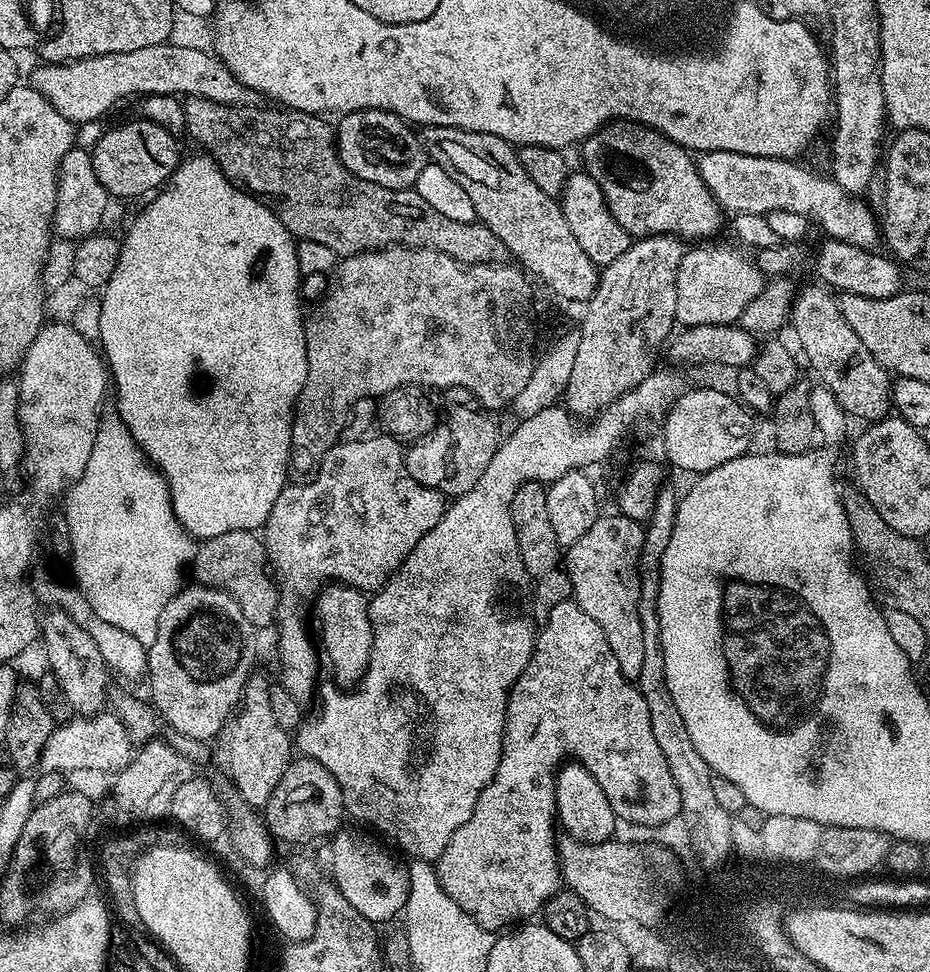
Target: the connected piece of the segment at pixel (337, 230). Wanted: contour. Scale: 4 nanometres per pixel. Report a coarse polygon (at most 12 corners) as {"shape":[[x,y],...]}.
{"shape":[[182,107],[186,136],[340,258],[509,259],[485,224],[350,174],[323,115]]}

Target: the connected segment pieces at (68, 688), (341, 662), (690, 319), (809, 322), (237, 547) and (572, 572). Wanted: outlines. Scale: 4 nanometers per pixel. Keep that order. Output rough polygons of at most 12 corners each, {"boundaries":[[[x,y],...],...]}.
{"boundaries":[[[70,614],[42,616],[47,667],[76,716],[110,700],[110,669]],[[339,582],[314,597],[319,643],[344,690],[360,683],[372,627],[361,589]],[[700,242],[678,266],[676,323],[736,324],[766,283],[751,255]],[[825,285],[799,289],[790,328],[849,417],[892,408],[890,373]],[[255,531],[203,541],[195,583],[230,594],[253,629],[277,619],[282,592]],[[601,515],[567,545],[572,596],[622,674],[642,671],[644,524]]]}

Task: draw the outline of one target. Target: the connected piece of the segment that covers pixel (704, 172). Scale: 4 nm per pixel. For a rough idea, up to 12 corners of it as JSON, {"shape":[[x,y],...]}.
{"shape":[[714,150],[696,169],[725,213],[790,210],[872,250],[877,213],[796,160]]}

